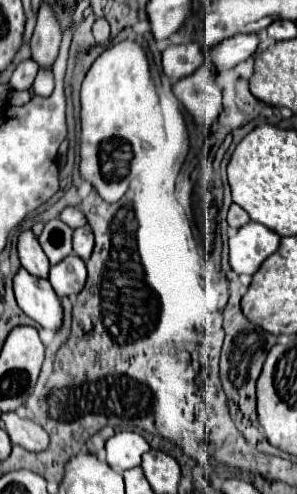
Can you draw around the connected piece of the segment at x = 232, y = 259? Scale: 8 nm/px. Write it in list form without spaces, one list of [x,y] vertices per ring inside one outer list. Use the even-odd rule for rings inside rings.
[[[249,221],[237,235],[229,237],[229,265],[235,273],[253,275],[259,265],[277,251],[281,237],[269,227]]]

